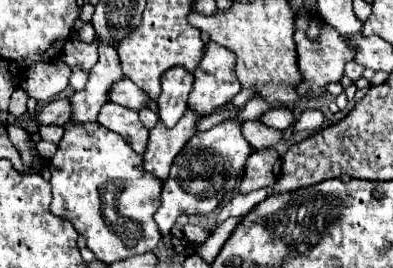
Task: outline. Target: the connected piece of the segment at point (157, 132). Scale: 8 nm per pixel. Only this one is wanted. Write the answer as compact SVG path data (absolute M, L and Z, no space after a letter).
M186 112L174 128L168 128L158 120L158 124L150 130L150 144L144 154L142 170L166 180L172 160L184 148L184 144L194 134L194 128L202 116L194 116L194 112Z

